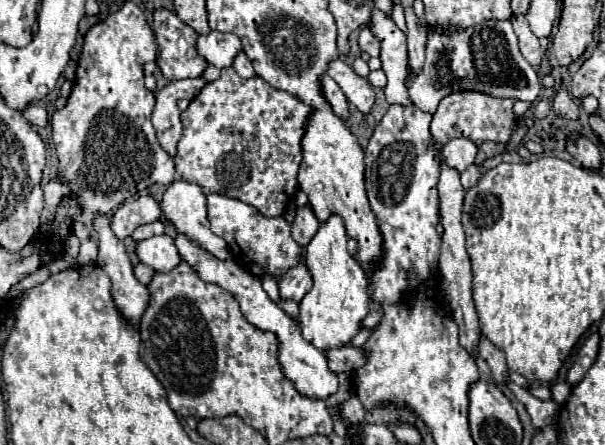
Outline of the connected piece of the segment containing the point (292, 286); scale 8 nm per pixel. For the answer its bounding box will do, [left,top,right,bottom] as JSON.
[279,263,313,301]

